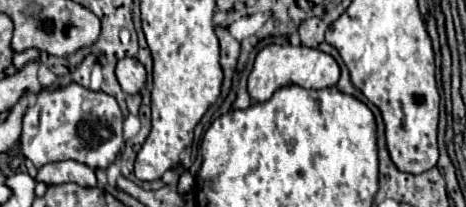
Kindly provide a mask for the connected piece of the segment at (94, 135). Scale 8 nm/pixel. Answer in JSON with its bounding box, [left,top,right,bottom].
[21,83,123,169]

